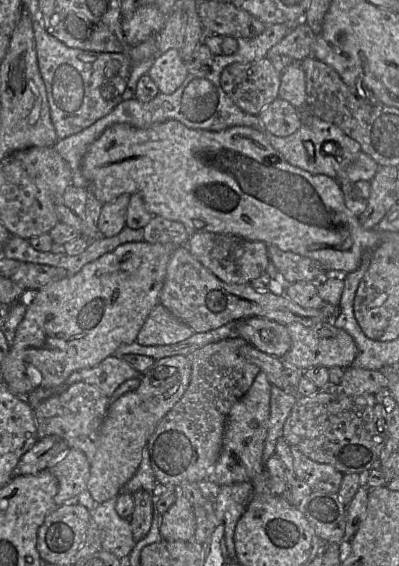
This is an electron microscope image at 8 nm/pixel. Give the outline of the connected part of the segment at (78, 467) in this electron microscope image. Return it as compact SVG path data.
M69 449L46 470L57 478L58 491L54 496L54 503L60 506L86 489L90 461L82 451Z

